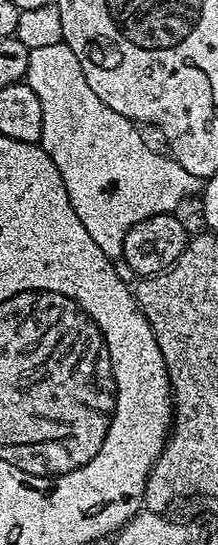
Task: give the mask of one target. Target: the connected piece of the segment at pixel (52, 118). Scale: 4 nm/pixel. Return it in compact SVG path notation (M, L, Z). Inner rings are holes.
M66 42L29 49L29 68L25 81L41 100L43 151L49 160L53 160L53 164L57 164L57 172L61 172L61 180L65 180L65 192L69 192L69 204L73 204L73 212L77 212L81 224L85 224L85 232L89 232L105 256L112 260L122 259L125 236L129 236L129 228L133 228L133 224L141 224L141 220L149 220L149 216L175 214L187 194L200 189L200 179L185 172L185 168L181 168L181 164L177 164L166 153L158 154L139 135L140 127L136 123L121 116L121 112L113 112L105 100L98 98L97 92L89 88L89 80L85 80L85 72L81 72L81 63L77 56L73 56L73 48L69 48Z

